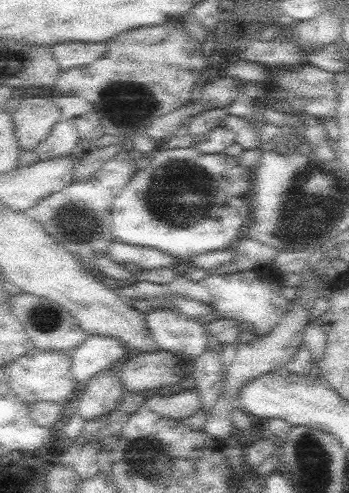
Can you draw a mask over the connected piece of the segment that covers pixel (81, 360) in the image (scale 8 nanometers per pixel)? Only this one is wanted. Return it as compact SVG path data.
M91 335L73 352L71 371L82 388L91 377L99 371L110 369L112 363L121 361L126 355L131 355L131 351L119 339L107 335Z

